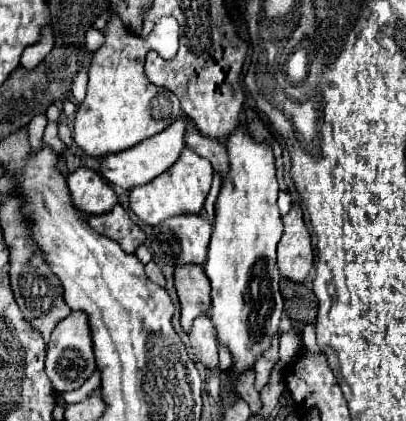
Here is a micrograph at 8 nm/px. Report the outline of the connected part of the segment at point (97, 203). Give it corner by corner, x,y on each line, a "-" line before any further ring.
77,168
69,174
67,186
77,210
85,214
103,214
117,204
117,194
103,176
89,168

